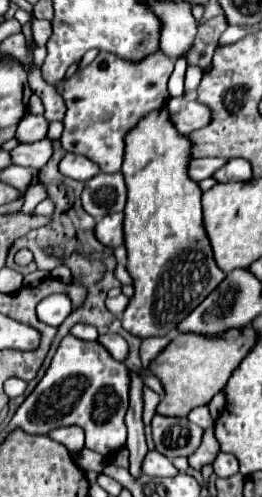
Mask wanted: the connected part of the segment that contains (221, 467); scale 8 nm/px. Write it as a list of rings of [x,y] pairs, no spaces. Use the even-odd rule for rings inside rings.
[[[217,453],[215,461],[213,461],[213,469],[215,469],[215,475],[219,477],[229,477],[233,473],[239,471],[239,461],[231,455],[231,453]]]

